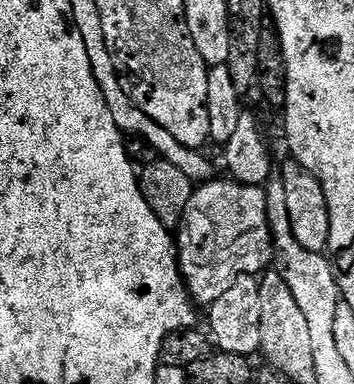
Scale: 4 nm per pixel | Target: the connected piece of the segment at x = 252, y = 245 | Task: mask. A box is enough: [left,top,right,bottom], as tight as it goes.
[176,177,275,309]

